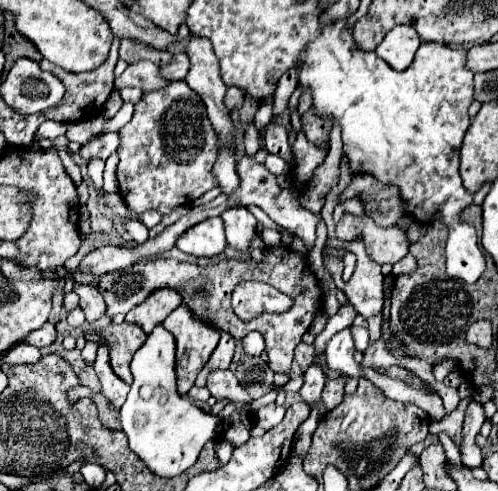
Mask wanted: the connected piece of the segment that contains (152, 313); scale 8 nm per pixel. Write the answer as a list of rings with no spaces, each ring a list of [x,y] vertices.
[[[158,290],[156,294],[150,294],[140,306],[136,306],[132,312],[126,314],[126,322],[138,324],[144,334],[150,334],[158,324],[166,320],[166,316],[178,308],[180,296],[174,290]]]

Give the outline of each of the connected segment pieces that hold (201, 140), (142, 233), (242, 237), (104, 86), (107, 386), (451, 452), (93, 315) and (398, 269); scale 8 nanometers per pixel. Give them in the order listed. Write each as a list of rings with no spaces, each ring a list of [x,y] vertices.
[[[184,80],[170,82],[160,90],[144,92],[132,120],[118,134],[118,188],[128,208],[136,214],[146,210],[170,214],[172,208],[188,206],[218,184],[212,176],[212,166],[220,152],[220,140],[206,116],[204,102]]]
[[[126,220],[124,226],[126,226],[126,230],[132,234],[132,238],[138,244],[142,244],[142,242],[148,240],[148,230],[146,230],[146,226],[143,223],[136,222],[136,220]]]
[[[230,208],[222,214],[226,224],[226,238],[234,250],[248,252],[248,242],[256,236],[256,218],[244,208]]]
[[[114,40],[108,60],[100,68],[96,68],[92,72],[78,72],[78,74],[74,74],[74,72],[66,72],[66,70],[50,64],[48,60],[42,60],[40,66],[44,70],[52,72],[56,78],[60,78],[62,84],[66,86],[62,104],[58,108],[52,108],[50,112],[44,112],[42,118],[46,118],[46,120],[60,120],[60,122],[78,122],[78,120],[88,120],[88,118],[98,116],[102,112],[102,106],[106,104],[108,96],[114,90],[114,66],[116,66],[116,60],[118,60],[118,46],[120,46],[118,40]]]
[[[98,346],[98,358],[96,358],[93,368],[96,370],[96,374],[98,374],[98,380],[100,380],[104,398],[108,400],[108,404],[110,404],[114,410],[120,410],[120,406],[122,406],[124,400],[126,400],[126,394],[128,394],[130,386],[128,386],[126,382],[118,380],[118,376],[112,374],[106,346]]]
[[[445,433],[438,434],[438,437],[439,437],[439,442],[442,444],[445,450],[447,459],[454,465],[458,466],[458,468],[461,468],[463,464],[460,458],[460,451],[453,442],[453,440]]]
[[[76,284],[76,286],[74,286],[74,292],[76,292],[78,298],[80,298],[80,308],[84,310],[88,322],[94,322],[94,320],[98,320],[100,316],[104,316],[106,304],[104,304],[104,298],[102,298],[102,294],[98,292],[96,286]]]
[[[408,254],[408,256],[404,256],[402,260],[398,260],[398,262],[392,266],[392,274],[394,274],[394,276],[398,276],[398,274],[412,272],[412,270],[414,270],[414,264],[416,264],[414,256],[412,256],[412,254]]]

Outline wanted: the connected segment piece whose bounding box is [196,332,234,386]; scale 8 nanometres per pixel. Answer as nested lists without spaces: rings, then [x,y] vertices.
[[[222,332],[216,350],[212,352],[210,360],[206,362],[206,366],[200,370],[200,374],[196,378],[196,386],[206,386],[206,378],[208,378],[208,374],[212,370],[216,370],[216,368],[228,368],[230,362],[232,362],[232,356],[234,356],[234,338],[226,336],[226,332]]]

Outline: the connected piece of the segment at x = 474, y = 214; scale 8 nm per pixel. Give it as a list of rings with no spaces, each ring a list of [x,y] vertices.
[[[470,206],[470,208],[466,208],[466,210],[462,212],[462,220],[474,224],[474,226],[480,230],[480,224],[482,224],[482,210],[480,210],[480,206]]]

